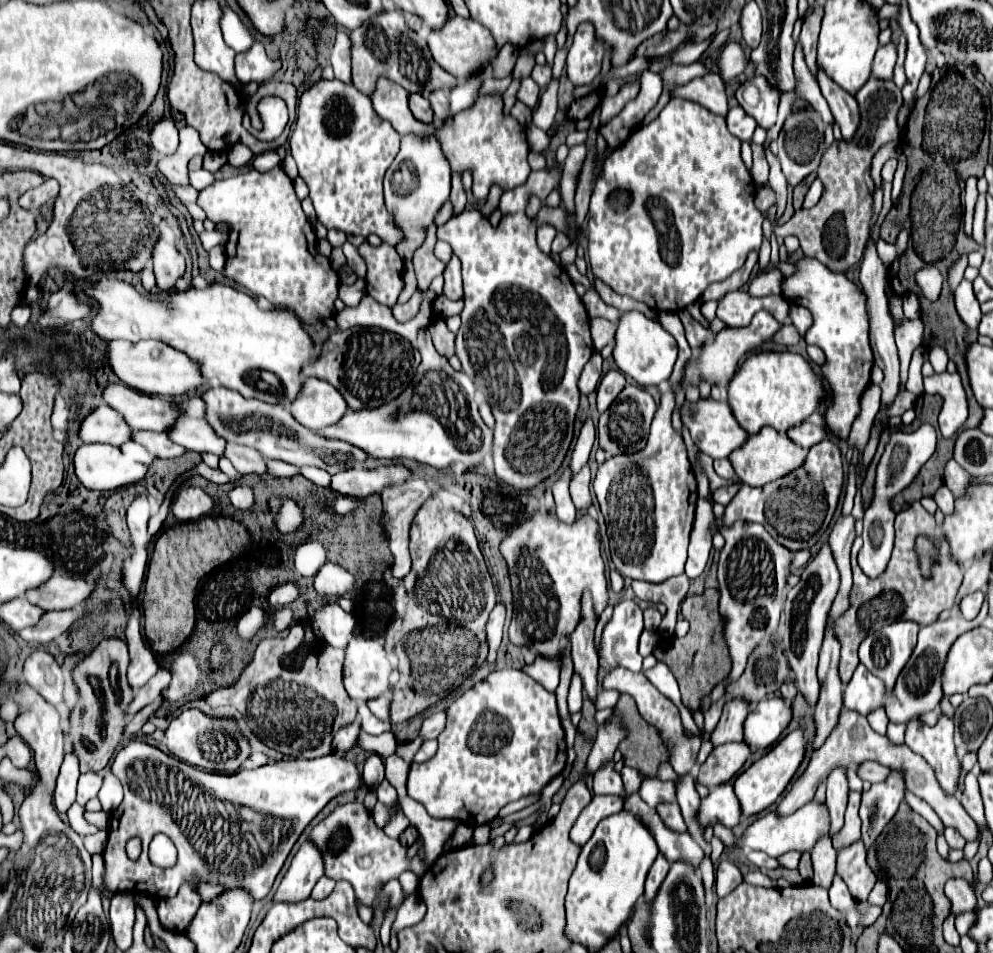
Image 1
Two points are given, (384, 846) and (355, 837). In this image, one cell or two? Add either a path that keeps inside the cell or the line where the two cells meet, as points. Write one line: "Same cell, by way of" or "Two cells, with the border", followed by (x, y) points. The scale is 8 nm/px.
Same cell, by way of (369, 843)

